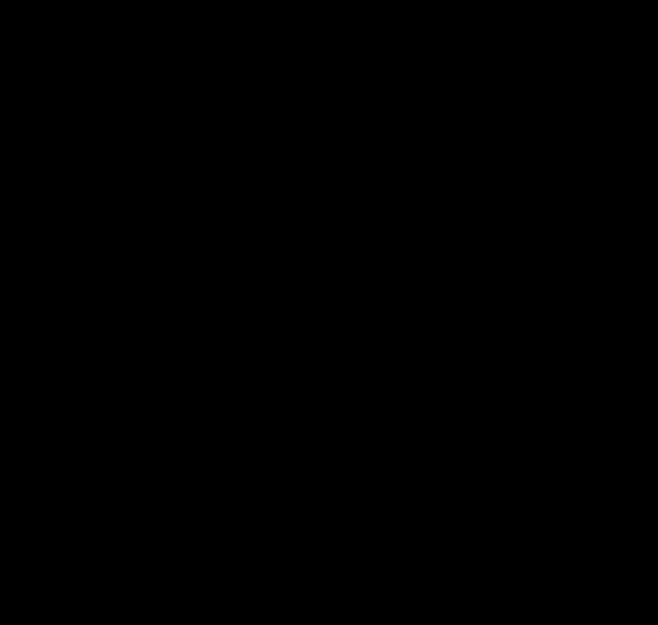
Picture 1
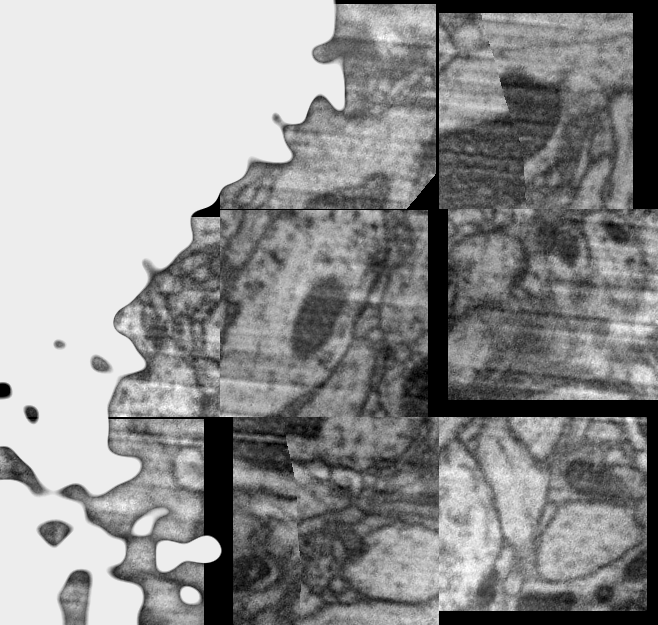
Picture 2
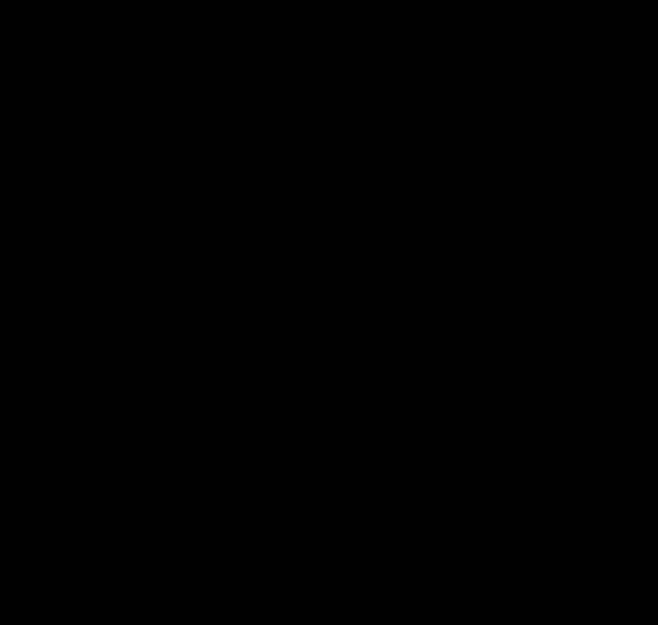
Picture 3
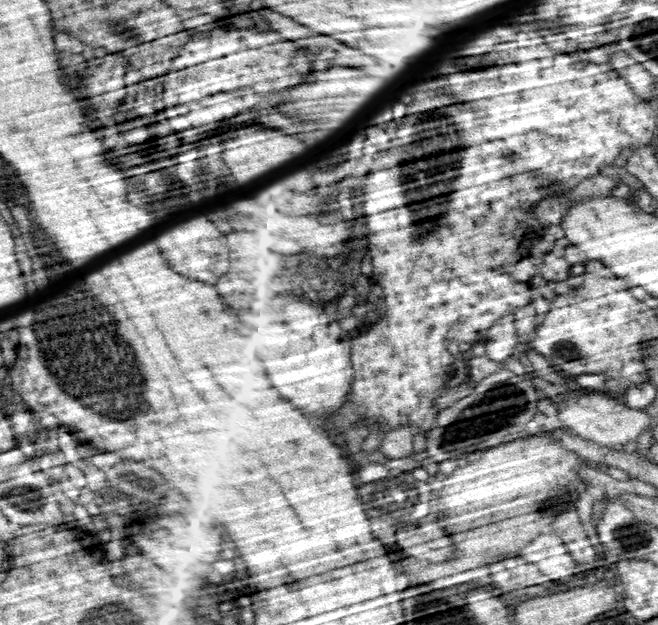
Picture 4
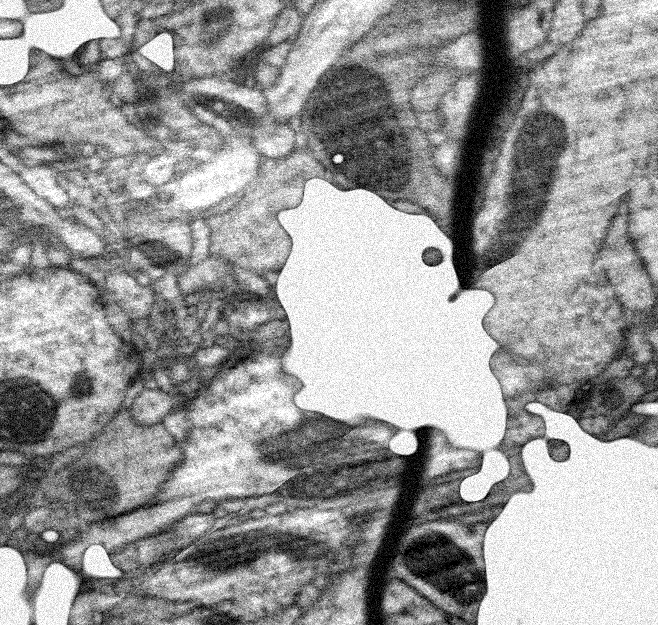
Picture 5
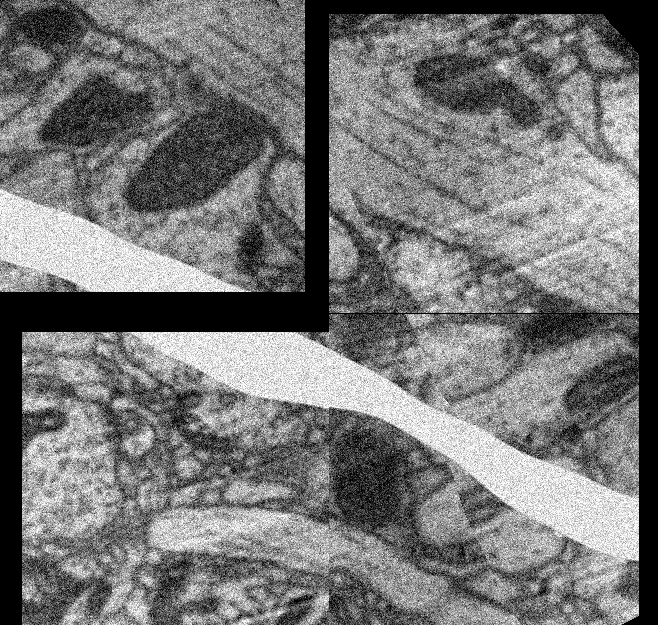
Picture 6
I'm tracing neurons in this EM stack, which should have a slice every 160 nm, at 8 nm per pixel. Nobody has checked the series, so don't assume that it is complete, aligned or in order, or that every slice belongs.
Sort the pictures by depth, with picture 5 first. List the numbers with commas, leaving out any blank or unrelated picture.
5, 6, 4, 2

